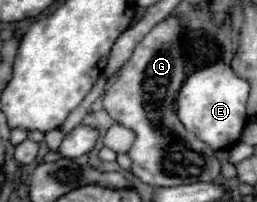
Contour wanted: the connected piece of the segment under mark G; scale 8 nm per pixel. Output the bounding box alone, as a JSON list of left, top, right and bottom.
[103,18,221,186]

